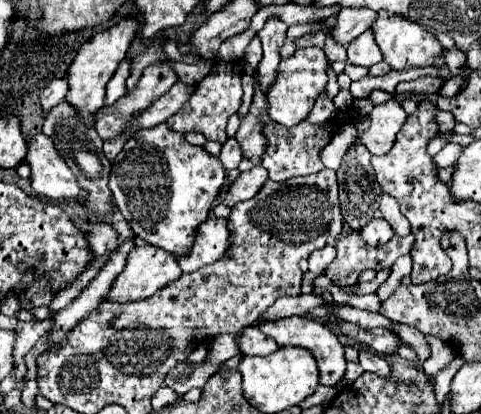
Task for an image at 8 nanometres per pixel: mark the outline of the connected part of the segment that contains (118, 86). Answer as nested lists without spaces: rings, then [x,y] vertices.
[[[125,58],[123,64],[117,68],[115,76],[107,84],[107,96],[105,96],[105,106],[113,106],[115,100],[119,100],[125,94],[125,80],[131,72],[131,60]]]

